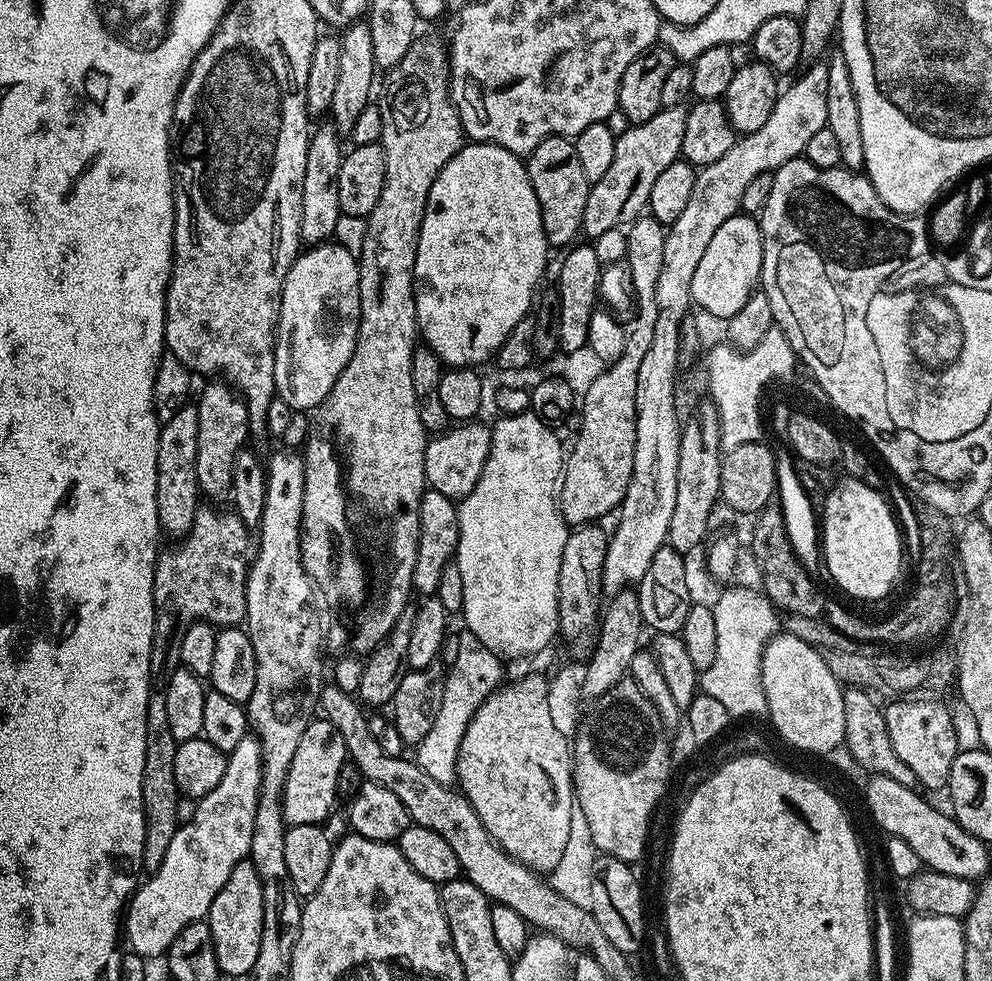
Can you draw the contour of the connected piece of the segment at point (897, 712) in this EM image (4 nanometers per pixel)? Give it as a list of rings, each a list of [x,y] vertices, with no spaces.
[[[912,698],[893,699],[892,705],[884,708],[884,717],[886,718],[886,730],[890,734],[890,742],[894,742],[894,751],[898,758],[910,766],[912,775],[917,785],[925,784],[928,788],[943,789],[948,783],[950,766],[954,762],[958,745],[956,745],[956,724],[952,721],[952,716],[948,713],[948,708],[936,698],[930,700],[908,700]]]

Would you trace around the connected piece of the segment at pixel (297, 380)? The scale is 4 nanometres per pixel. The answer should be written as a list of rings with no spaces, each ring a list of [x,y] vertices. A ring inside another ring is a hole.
[[[321,242],[305,247],[290,266],[280,295],[280,317],[276,323],[274,350],[274,382],[277,397],[293,410],[315,410],[334,390],[334,382],[346,370],[346,362],[354,354],[360,329],[360,265],[358,257],[346,246]]]

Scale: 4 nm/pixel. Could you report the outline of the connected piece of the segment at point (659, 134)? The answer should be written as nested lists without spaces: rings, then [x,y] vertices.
[[[684,104],[661,108],[650,122],[633,124],[616,137],[614,162],[610,162],[610,170],[606,170],[605,176],[588,189],[582,229],[585,237],[595,238],[605,234],[606,230],[623,229],[647,209],[650,190],[658,174],[681,159],[682,134],[686,134],[687,117],[688,108]]]

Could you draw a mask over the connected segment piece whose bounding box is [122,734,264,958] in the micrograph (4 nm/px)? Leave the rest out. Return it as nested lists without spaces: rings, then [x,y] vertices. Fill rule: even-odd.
[[[249,734],[234,746],[232,752],[227,753],[226,774],[222,774],[222,782],[197,800],[197,809],[194,818],[190,822],[179,825],[170,842],[170,850],[166,850],[166,858],[162,858],[162,866],[158,866],[151,873],[148,881],[141,883],[132,893],[126,905],[126,919],[122,928],[128,932],[128,945],[137,956],[151,958],[151,956],[163,957],[168,947],[190,926],[190,922],[203,920],[210,910],[210,902],[218,898],[218,890],[226,886],[226,878],[230,878],[230,870],[238,866],[240,860],[245,859],[251,853],[252,839],[254,838],[254,818],[258,810],[258,798],[262,786],[262,758],[264,751],[260,748],[260,741],[255,735]]]

